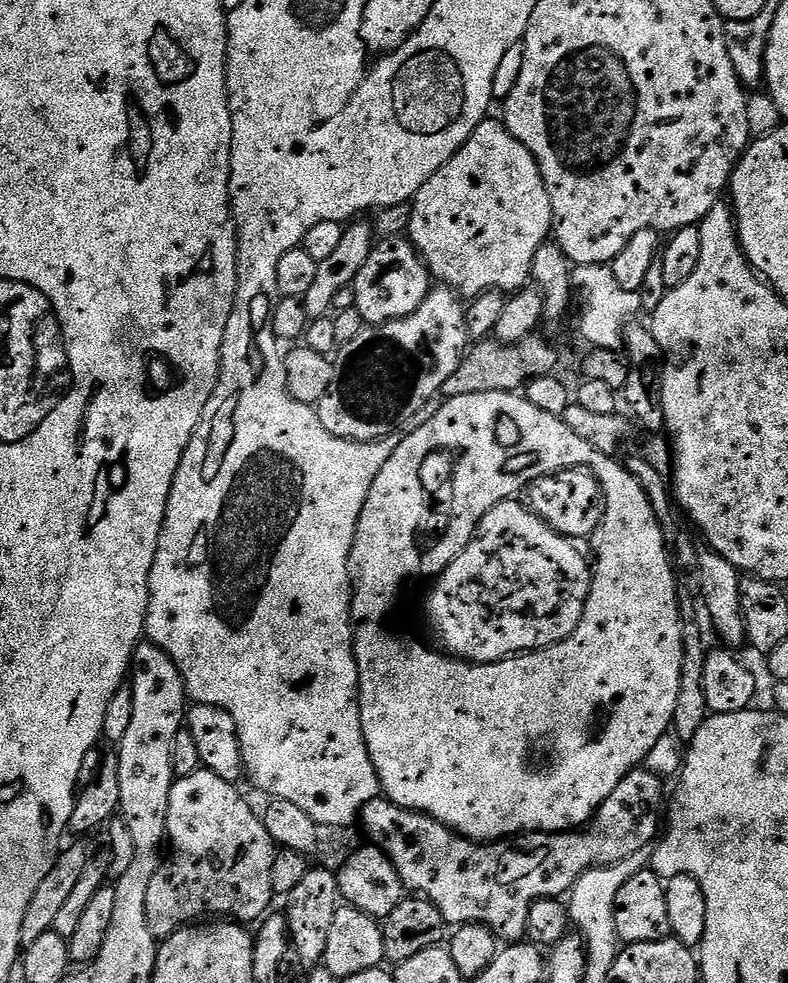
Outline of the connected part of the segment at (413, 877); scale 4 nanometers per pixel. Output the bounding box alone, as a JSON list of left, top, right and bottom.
[358,766,666,942]

